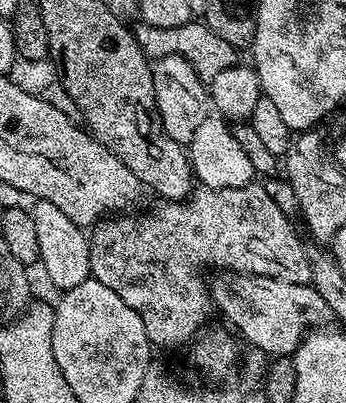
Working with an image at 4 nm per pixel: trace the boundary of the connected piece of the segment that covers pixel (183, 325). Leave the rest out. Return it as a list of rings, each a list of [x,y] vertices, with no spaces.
[[[250,184],[240,186],[239,188],[219,188],[218,190],[197,188],[183,202],[167,202],[161,200],[156,204],[158,206],[154,210],[147,211],[146,214],[125,212],[120,216],[106,216],[102,218],[100,222],[92,227],[91,237],[89,238],[90,275],[99,279],[103,284],[107,284],[107,288],[111,288],[111,292],[115,292],[115,296],[119,296],[130,308],[135,308],[135,312],[139,312],[139,320],[143,320],[143,328],[147,328],[147,336],[154,347],[181,345],[184,347],[186,344],[192,343],[193,339],[210,325],[209,313],[214,313],[215,307],[213,299],[209,296],[209,287],[206,279],[201,279],[201,266],[221,266],[217,268],[225,272],[258,274],[259,276],[267,276],[275,280],[287,280],[291,284],[306,284],[309,282],[309,255],[307,253],[307,246],[301,243],[300,236],[293,231],[293,226],[289,223],[292,222],[290,215],[284,214],[279,208],[279,204],[275,204],[275,200],[271,200],[271,196],[263,193],[260,185]]]

